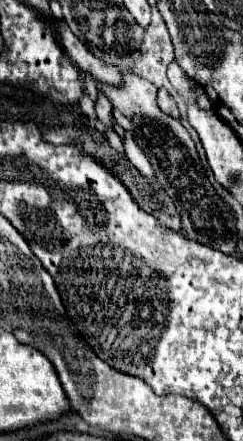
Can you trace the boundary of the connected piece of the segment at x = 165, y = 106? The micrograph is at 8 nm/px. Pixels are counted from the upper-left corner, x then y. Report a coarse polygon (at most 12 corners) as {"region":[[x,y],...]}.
{"region":[[158,90],[158,106],[162,112],[178,118],[178,106],[168,90]]}

